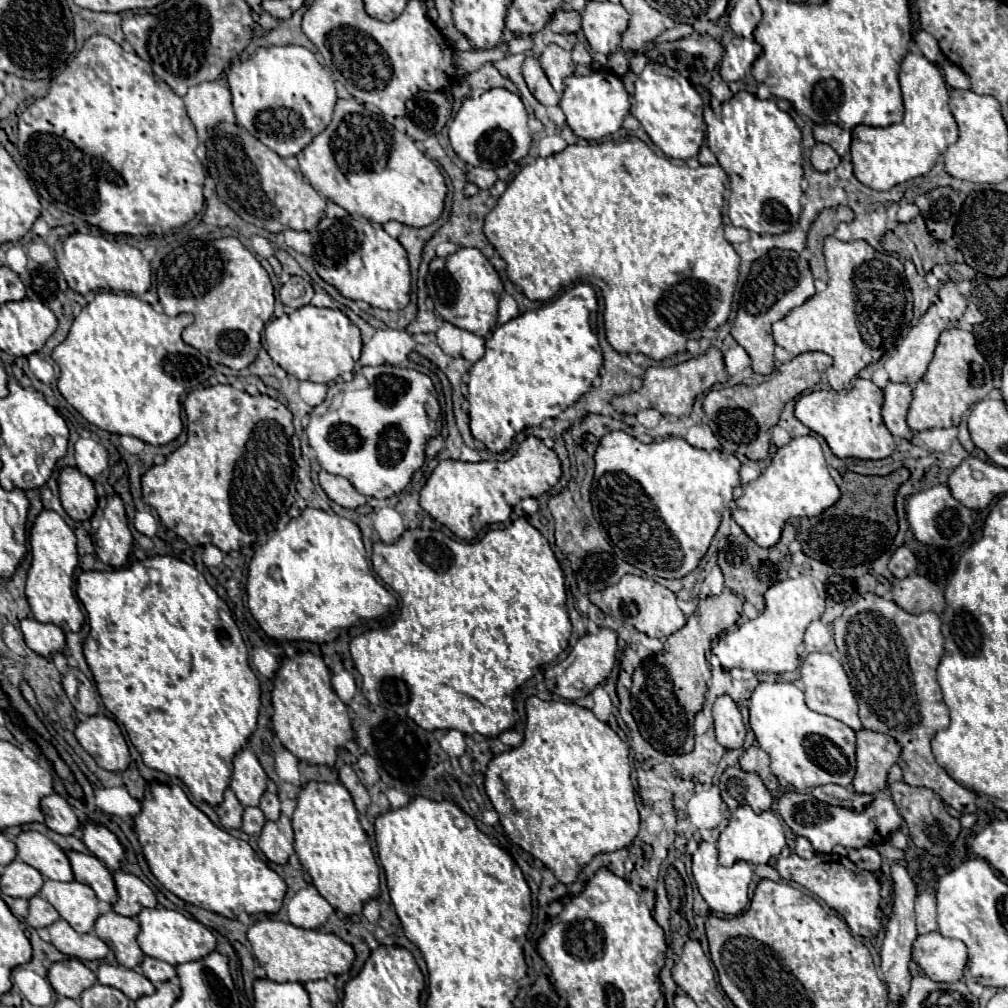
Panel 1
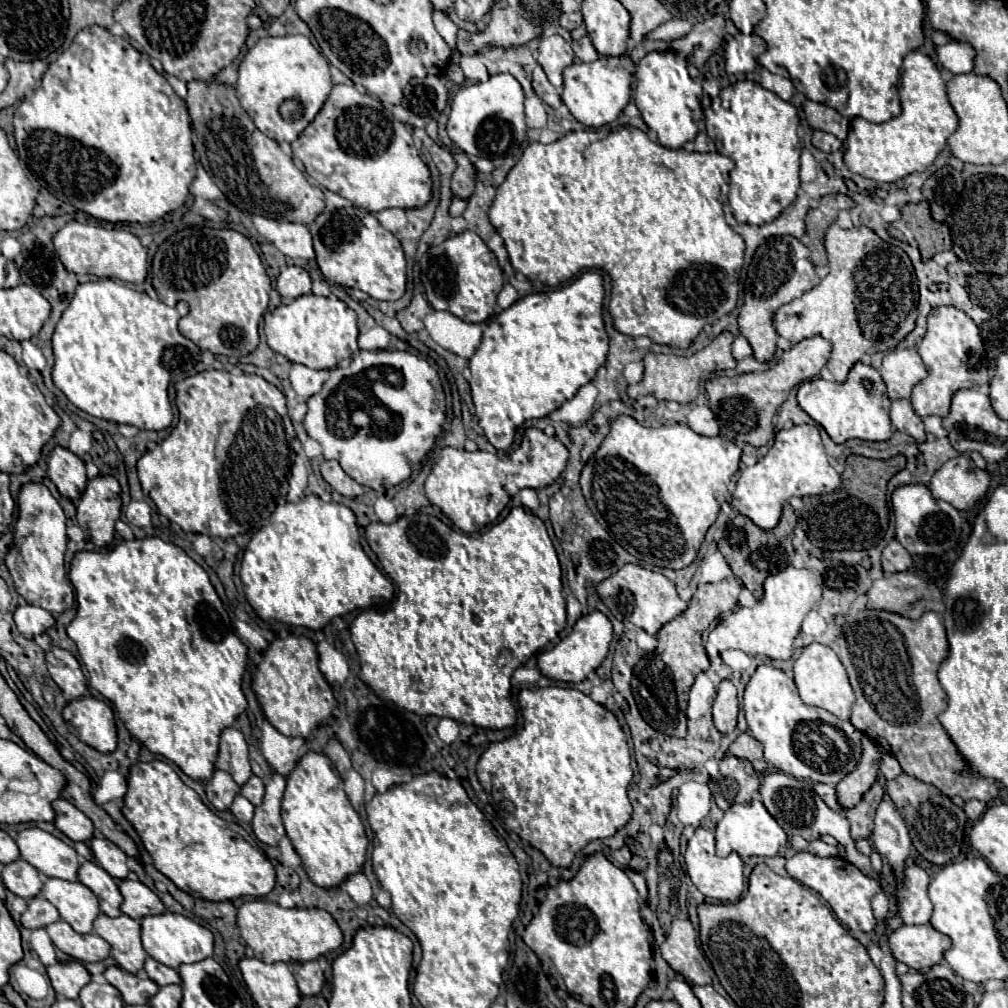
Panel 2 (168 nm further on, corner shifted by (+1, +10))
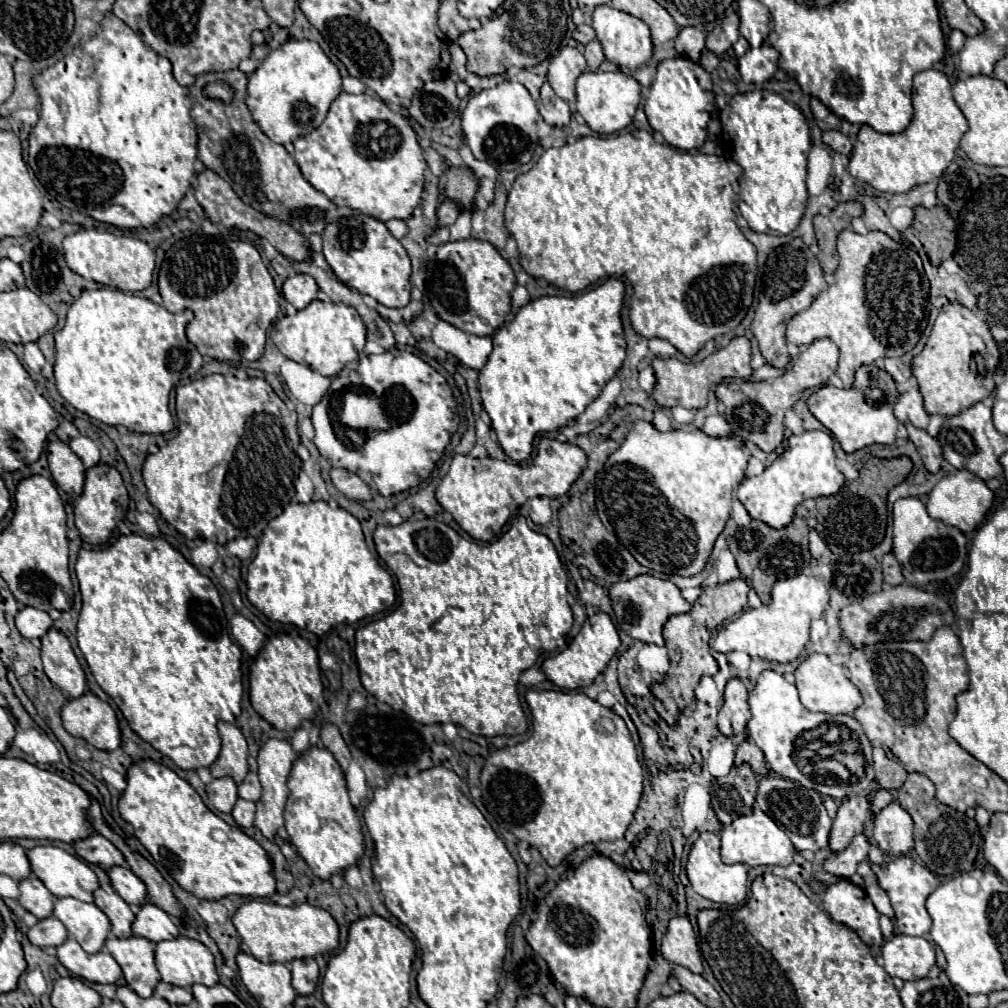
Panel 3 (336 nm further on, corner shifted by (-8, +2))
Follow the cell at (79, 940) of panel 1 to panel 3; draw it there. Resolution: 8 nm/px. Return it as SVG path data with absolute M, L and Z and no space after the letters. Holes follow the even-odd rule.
M68 937L62 945L56 947L58 961L76 973L78 977L92 981L92 983L116 983L122 977L122 969L116 963L116 959L106 953L86 953L80 943L72 937Z

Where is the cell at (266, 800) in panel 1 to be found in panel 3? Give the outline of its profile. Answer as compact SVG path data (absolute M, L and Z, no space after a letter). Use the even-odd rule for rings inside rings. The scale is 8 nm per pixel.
M248 773L244 783L238 787L238 795L242 799L246 799L246 801L254 801L256 803L256 801L260 801L260 793L262 793L262 789L260 789L258 775L256 773Z

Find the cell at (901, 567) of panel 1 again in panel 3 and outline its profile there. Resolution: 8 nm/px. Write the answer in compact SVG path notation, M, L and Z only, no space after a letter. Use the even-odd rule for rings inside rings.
M892 553L884 555L882 573L884 573L884 583L888 583L888 585L902 585L904 583L904 575L902 575L900 563L896 561L896 557Z

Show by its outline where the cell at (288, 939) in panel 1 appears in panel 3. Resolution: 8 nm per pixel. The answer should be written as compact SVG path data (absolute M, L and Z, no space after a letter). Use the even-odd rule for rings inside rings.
M250 901L236 911L232 923L242 937L242 943L262 963L290 963L294 959L324 955L334 951L340 943L340 931L334 917L328 911L308 903L282 907L276 903Z

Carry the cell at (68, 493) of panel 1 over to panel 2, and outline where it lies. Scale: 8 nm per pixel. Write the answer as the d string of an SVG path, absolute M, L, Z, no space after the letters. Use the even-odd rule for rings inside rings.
M55 447L49 455L47 467L49 467L47 469L49 479L57 485L59 493L69 497L77 505L77 501L83 495L83 489L87 485L83 461L75 453L71 453L69 449Z

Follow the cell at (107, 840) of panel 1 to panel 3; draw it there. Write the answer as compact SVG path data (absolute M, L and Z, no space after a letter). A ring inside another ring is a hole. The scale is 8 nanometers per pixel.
M114 865L108 869L110 875L110 883L114 887L114 891L130 905L142 905L144 897L146 897L146 885L140 881L140 877L136 877L128 867L122 865Z

